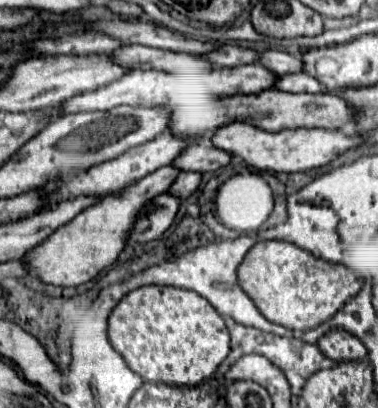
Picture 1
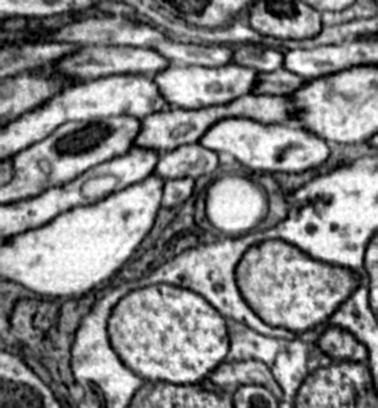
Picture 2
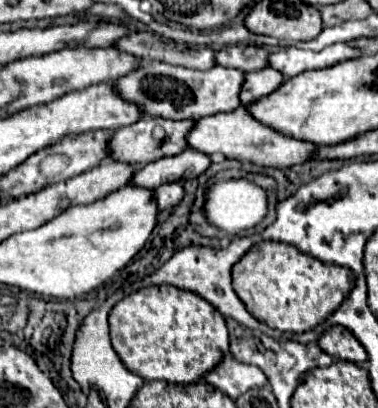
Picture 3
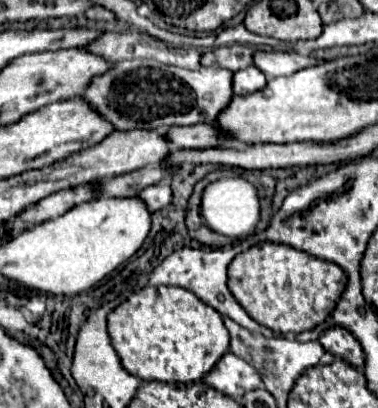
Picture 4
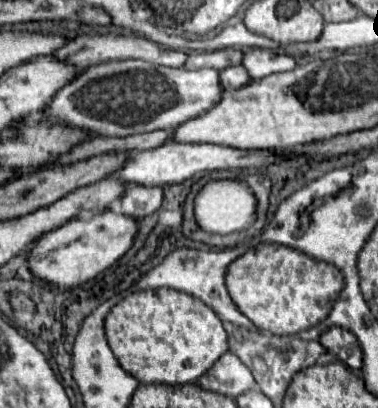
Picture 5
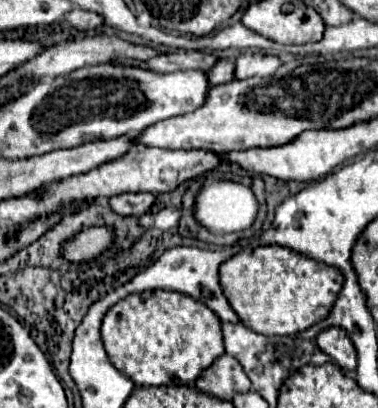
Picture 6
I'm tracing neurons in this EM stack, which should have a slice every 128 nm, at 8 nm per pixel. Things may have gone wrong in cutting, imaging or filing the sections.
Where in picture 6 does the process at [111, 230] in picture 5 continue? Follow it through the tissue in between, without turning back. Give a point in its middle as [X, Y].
[93, 243]

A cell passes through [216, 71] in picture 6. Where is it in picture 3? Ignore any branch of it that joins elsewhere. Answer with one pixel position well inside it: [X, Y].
[259, 84]

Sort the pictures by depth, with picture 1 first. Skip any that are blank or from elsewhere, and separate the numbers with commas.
1, 2, 3, 4, 5, 6

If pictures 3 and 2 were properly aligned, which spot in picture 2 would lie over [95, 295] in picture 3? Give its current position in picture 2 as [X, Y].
[95, 295]

